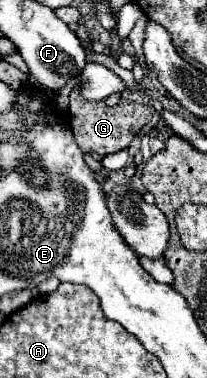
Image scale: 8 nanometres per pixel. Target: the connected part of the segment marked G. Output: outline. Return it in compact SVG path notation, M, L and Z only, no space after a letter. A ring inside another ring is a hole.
M74 88L70 93L68 110L68 122L77 135L77 145L83 147L83 151L93 151L99 155L117 153L133 141L133 137L141 131L143 125L151 121L151 109L141 103L131 103L121 99L115 107L105 105L105 101L87 101L87 99L75 99Z

